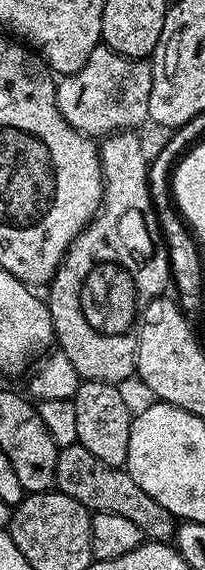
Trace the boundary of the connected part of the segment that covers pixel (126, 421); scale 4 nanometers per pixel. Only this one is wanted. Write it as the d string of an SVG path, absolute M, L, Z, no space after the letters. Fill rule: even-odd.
M81 380L73 396L73 428L77 431L76 443L82 444L97 459L99 464L108 468L120 468L127 458L127 438L131 438L134 413L129 412L122 389L116 384Z

